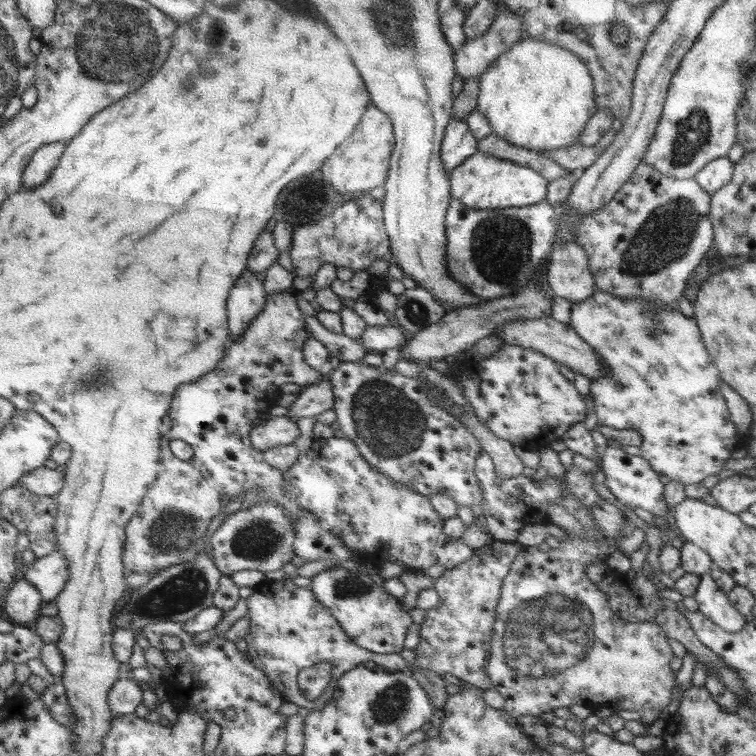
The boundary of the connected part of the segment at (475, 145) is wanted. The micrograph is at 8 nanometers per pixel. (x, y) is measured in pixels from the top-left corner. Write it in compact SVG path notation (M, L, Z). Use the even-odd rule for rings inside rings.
M453 118L446 128L441 149L441 160L449 176L455 168L477 152L479 152L479 140L473 136L469 124L465 120Z

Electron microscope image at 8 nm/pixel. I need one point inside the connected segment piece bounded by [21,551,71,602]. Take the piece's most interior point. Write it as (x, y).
(49, 574)

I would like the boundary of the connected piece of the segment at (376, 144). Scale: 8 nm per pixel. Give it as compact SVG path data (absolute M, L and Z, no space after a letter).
M371 102L368 112L357 125L357 130L351 135L351 138L345 140L337 148L335 154L325 162L323 176L333 189L342 194L352 192L360 195L375 188L385 187L389 175L389 166L391 166L393 146L395 146L395 134L393 134L391 118L379 108L375 108Z

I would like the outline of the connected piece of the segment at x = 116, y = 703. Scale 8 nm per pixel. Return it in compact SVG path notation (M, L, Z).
M119 679L109 692L109 704L117 715L132 715L144 704L144 688L138 681Z

